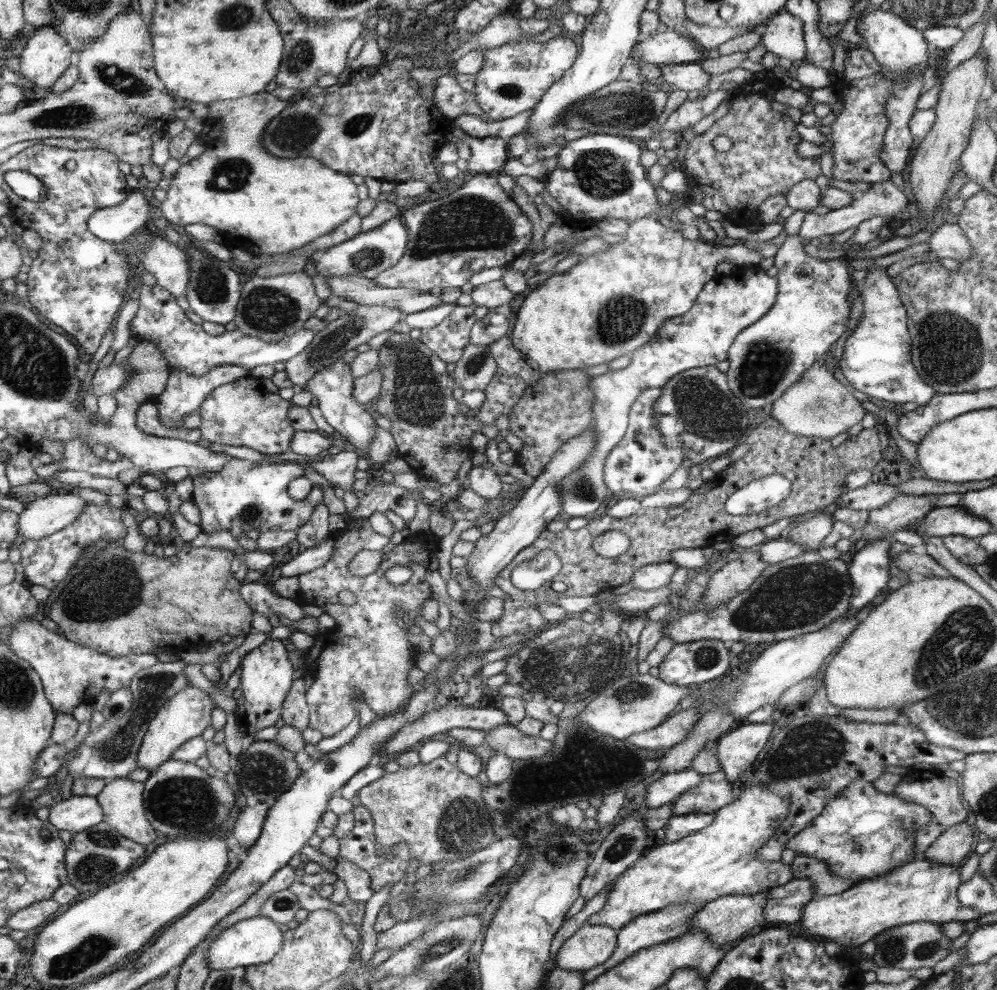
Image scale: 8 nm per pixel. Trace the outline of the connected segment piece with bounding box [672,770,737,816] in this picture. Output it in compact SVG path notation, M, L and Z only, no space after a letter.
M721 770L702 774L700 783L674 800L672 815L715 813L735 800L737 792Z

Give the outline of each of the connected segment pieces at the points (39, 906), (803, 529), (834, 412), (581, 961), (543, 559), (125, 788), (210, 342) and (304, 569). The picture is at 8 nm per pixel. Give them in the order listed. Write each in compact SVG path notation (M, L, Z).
M54 899L36 902L18 913L15 913L10 920L9 927L14 930L26 931L36 930L40 926L46 925L52 918L60 912L60 904Z
M832 509L817 513L810 519L798 522L789 534L789 540L800 545L806 545L809 550L817 551L826 536L832 531Z
M814 362L804 376L777 401L774 401L770 416L778 419L787 432L797 436L810 436L831 440L848 431L855 424L862 423L864 408L860 401L854 400L850 390L834 378L824 362Z
M586 922L557 953L557 966L572 973L588 970L609 961L617 949L619 931L613 927Z
M546 548L518 564L511 573L511 582L522 591L536 591L551 582L562 569L562 562L556 552Z
M111 779L95 797L102 808L104 822L138 844L150 844L156 832L146 818L143 790L143 782Z
M140 283L138 311L129 323L131 333L135 334L136 338L152 341L156 343L158 349L162 349L164 353L162 357L168 361L169 372L172 372L172 368L182 369L188 374L200 377L218 365L240 365L252 369L262 364L272 366L280 361L287 363L306 350L317 336L316 331L304 328L280 340L268 342L258 337L244 335L240 329L232 331L226 329L218 336L210 336L198 324L190 322L184 316L184 310L176 304L174 297L170 291L158 285Z
M334 537L327 538L316 547L303 548L296 557L286 562L281 567L282 577L298 577L323 566L332 557L336 540Z

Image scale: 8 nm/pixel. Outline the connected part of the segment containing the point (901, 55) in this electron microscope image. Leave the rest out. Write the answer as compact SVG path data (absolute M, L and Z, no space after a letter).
M879 9L865 13L857 23L856 29L858 34L864 37L864 45L868 50L873 51L883 67L883 73L895 83L893 94L889 94L888 103L886 103L891 124L888 132L885 133L885 148L882 149L881 158L890 172L901 172L906 169L906 164L908 164L908 156L913 142L913 133L909 129L909 122L924 93L926 68L929 66L932 52L928 52L928 44L924 42L924 32L920 32L912 24L906 23L904 19L894 15L890 10Z

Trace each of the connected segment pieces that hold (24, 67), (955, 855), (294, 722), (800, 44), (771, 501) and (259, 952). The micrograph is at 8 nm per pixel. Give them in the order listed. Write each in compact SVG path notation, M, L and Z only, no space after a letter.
M51 26L36 29L34 36L27 38L18 57L19 73L36 87L44 89L56 85L66 69L75 63L73 47Z
M966 820L950 826L922 853L921 856L928 858L930 862L942 862L946 866L959 866L964 864L974 852L974 836Z
M304 676L298 677L294 681L294 686L289 690L289 696L286 697L282 708L281 718L284 725L290 725L303 731L309 726L309 708L310 704L305 696L306 681Z
M784 11L774 15L761 32L762 44L768 52L792 62L802 60L807 55L803 38L802 20Z
M766 476L735 492L724 508L730 515L756 515L783 502L791 488L791 482L784 476Z
M254 916L238 920L213 938L205 949L209 970L229 970L239 967L254 967L272 961L283 949L285 936L278 928L279 924L264 916Z

